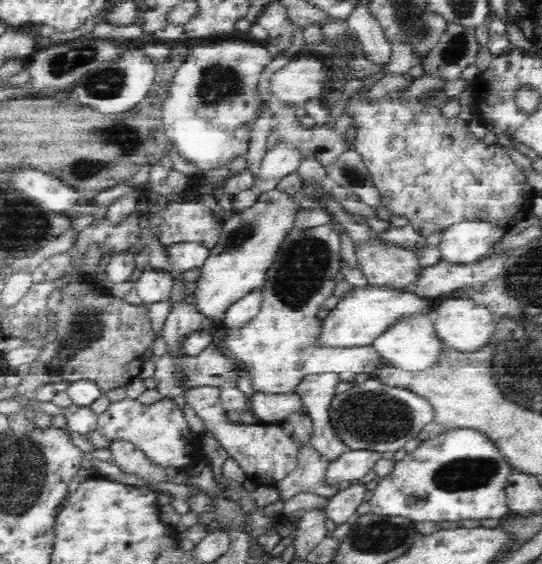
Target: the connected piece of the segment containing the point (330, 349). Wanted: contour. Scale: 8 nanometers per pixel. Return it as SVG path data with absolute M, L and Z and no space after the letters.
M317 226L296 229L289 234L289 240L282 245L281 253L270 268L266 284L261 287L263 304L260 313L241 333L224 332L223 341L228 345L229 350L243 361L244 370L250 376L254 394L290 394L294 393L298 385L310 374L322 374L322 371L373 373L378 366L380 354L373 345L338 348L322 342L324 319L320 318L318 313L327 308L326 300L334 296L340 267L340 235L334 227Z

